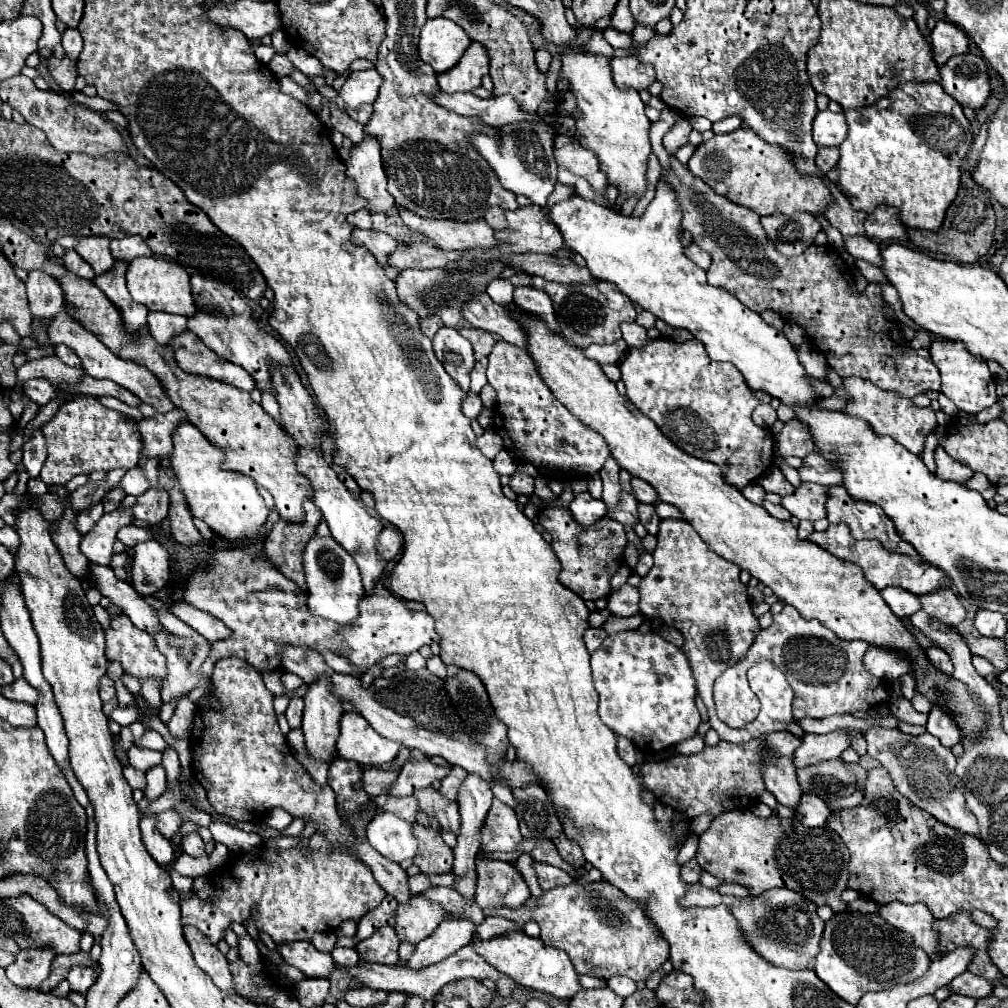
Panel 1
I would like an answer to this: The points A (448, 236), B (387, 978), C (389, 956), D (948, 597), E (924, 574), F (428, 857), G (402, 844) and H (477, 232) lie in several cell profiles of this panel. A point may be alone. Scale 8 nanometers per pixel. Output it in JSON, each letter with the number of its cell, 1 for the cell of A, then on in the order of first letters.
{"A":1,"B":2,"C":3,"D":4,"E":5,"F":6,"G":7,"H":1}

